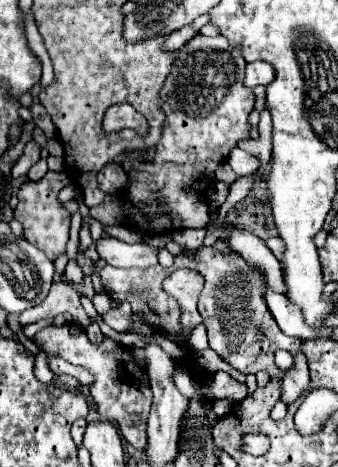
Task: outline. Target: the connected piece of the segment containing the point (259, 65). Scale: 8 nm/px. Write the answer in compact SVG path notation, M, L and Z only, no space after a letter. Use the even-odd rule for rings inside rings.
M254 61L246 65L246 79L244 85L256 87L256 85L270 85L274 81L274 67L264 61Z

